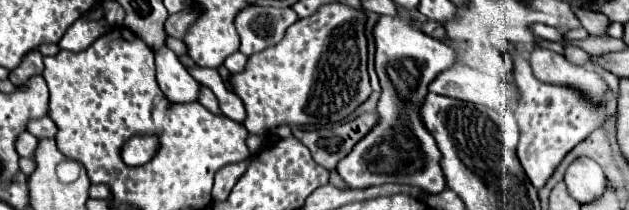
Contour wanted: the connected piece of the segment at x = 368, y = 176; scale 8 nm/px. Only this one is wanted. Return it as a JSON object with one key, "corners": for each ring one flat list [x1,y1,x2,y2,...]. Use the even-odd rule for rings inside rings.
{"corners":[[381,16,373,34,377,44,375,70,381,84,381,98,377,102,379,124,337,164,337,172,349,188,369,188,391,182,419,186,431,194,439,194,447,186,441,170,441,152,421,120,421,106,431,80,457,64,459,54,445,42,415,30,413,24,403,18]]}

